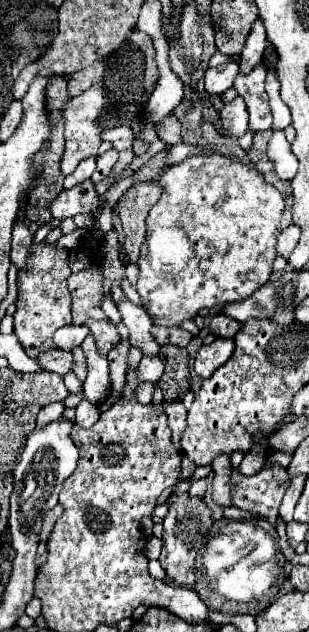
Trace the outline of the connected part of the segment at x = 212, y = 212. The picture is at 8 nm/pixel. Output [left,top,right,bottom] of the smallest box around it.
[135,148,285,326]

